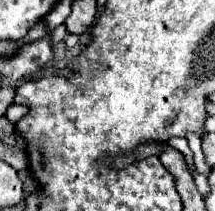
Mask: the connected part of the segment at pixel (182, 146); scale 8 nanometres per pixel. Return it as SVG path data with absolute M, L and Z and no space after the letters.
M172 137L168 141L168 144L176 148L180 152L182 152L182 154L185 157L189 170L193 174L193 177L195 177L197 175L197 171L196 171L196 167L194 166L195 164L194 164L193 153L189 148L187 139L184 137Z

